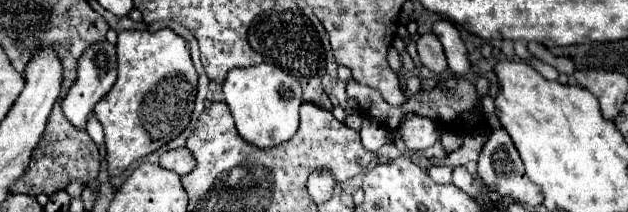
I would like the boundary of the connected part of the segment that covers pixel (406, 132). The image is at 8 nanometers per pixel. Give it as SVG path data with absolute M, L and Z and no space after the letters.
M404 115L400 133L408 149L422 151L432 147L440 139L442 129L434 119L424 119L420 115Z

